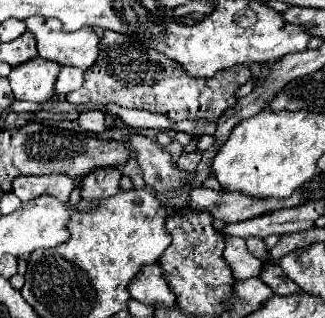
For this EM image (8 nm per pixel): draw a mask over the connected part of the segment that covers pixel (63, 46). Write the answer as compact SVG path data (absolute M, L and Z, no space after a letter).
M28 17L26 27L38 41L38 55L48 61L86 71L98 57L100 39L94 29L78 29L68 33L62 29L60 21L44 17Z

